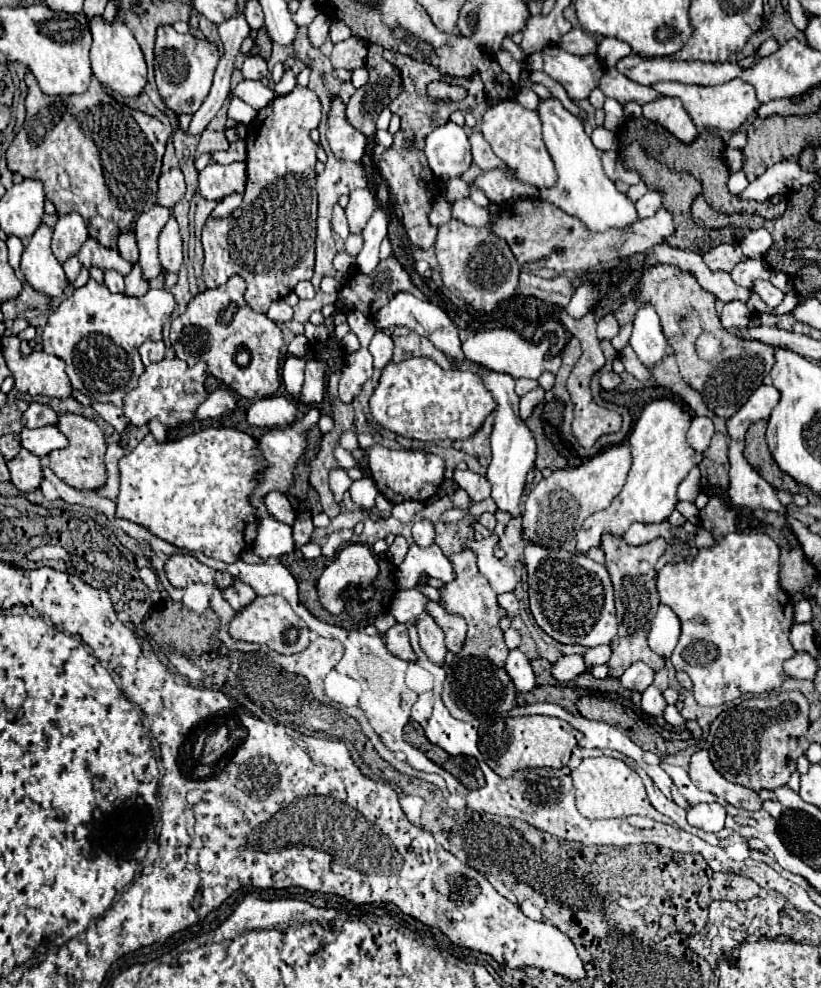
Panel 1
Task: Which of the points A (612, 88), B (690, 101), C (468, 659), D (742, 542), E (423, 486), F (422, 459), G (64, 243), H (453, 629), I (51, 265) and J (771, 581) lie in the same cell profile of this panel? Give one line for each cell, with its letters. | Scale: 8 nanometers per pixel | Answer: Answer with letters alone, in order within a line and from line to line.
A
B
C
D J
E F
G
H
I

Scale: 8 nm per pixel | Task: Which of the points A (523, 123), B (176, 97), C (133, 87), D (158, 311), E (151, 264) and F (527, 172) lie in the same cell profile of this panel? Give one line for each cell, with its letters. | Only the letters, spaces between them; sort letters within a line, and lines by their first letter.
A F
B
C
D
E

